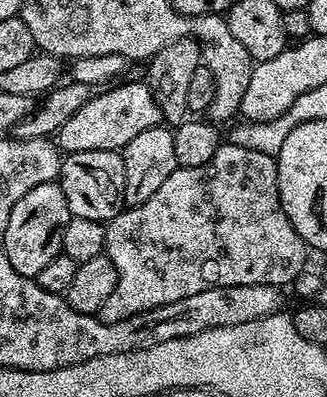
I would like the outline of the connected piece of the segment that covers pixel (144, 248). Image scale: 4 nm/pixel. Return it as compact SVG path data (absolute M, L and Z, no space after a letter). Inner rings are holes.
M230 142L222 143L209 164L203 164L200 168L178 168L161 184L153 196L144 204L126 207L119 214L106 223L106 244L104 253L113 261L117 270L117 288L101 304L98 318L102 322L116 322L117 320L129 320L129 316L137 316L137 312L149 312L149 308L161 308L161 304L173 304L173 300L185 300L185 296L193 296L196 292L209 292L209 288L225 288L226 286L240 286L241 284L269 284L287 288L292 285L295 277L308 265L307 254L309 247L301 240L297 228L293 228L289 216L285 216L283 205L280 202L279 169L276 159L267 153L256 152L249 148L241 148Z

